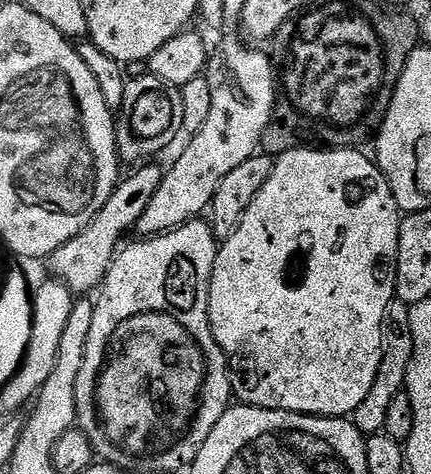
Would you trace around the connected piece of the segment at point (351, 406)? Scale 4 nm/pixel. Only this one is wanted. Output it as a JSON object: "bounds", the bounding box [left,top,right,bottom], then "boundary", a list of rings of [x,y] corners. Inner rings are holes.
{"bounds":[209,152,403,417],"boundary":[[[309,152],[289,155],[284,162],[274,162],[271,177],[267,177],[267,185],[259,189],[259,197],[251,201],[251,209],[243,213],[243,221],[217,248],[217,260],[213,266],[213,276],[209,282],[209,324],[213,330],[213,336],[217,344],[221,346],[221,351],[229,360],[229,383],[233,386],[233,395],[236,396],[242,404],[250,407],[262,407],[268,411],[290,411],[296,415],[327,415],[330,417],[349,417],[359,405],[363,405],[367,393],[371,393],[371,385],[375,385],[375,373],[379,373],[379,361],[383,357],[383,312],[387,305],[395,297],[397,290],[397,250],[399,249],[399,233],[401,232],[401,220],[403,212],[398,207],[395,197],[391,193],[391,185],[385,179],[384,173],[377,168],[376,164],[371,164],[367,159],[363,159],[360,154],[333,154],[316,155]]]}

